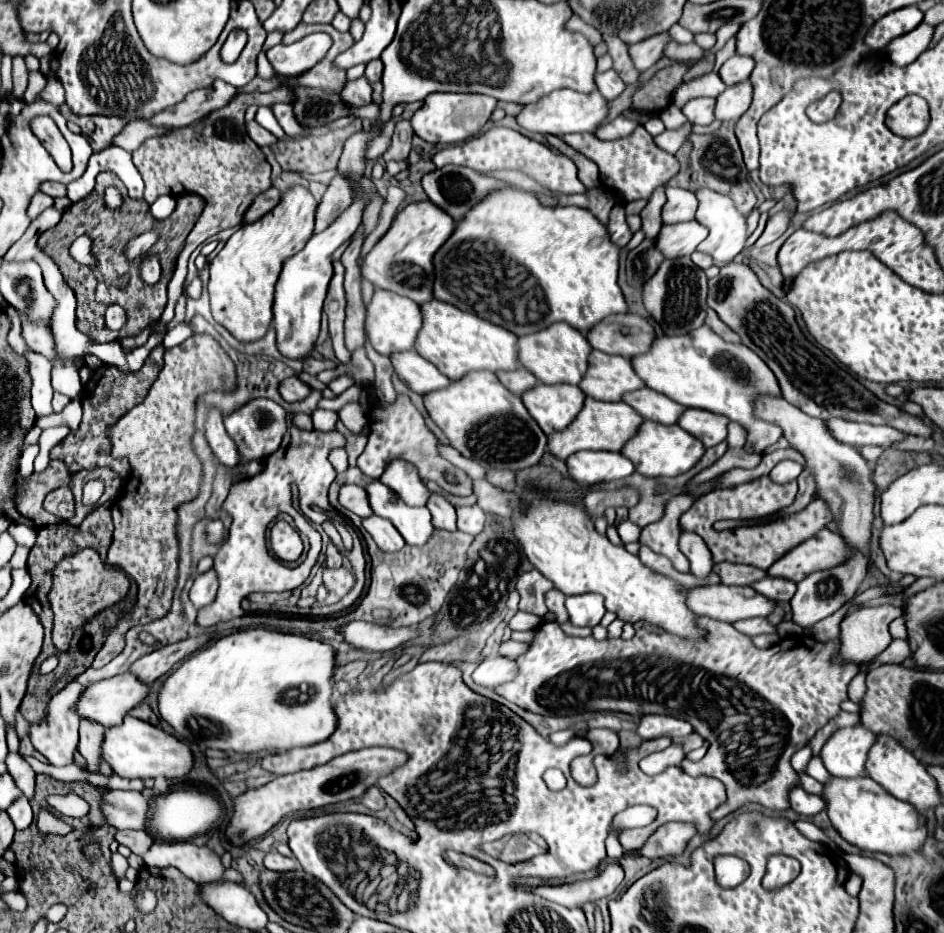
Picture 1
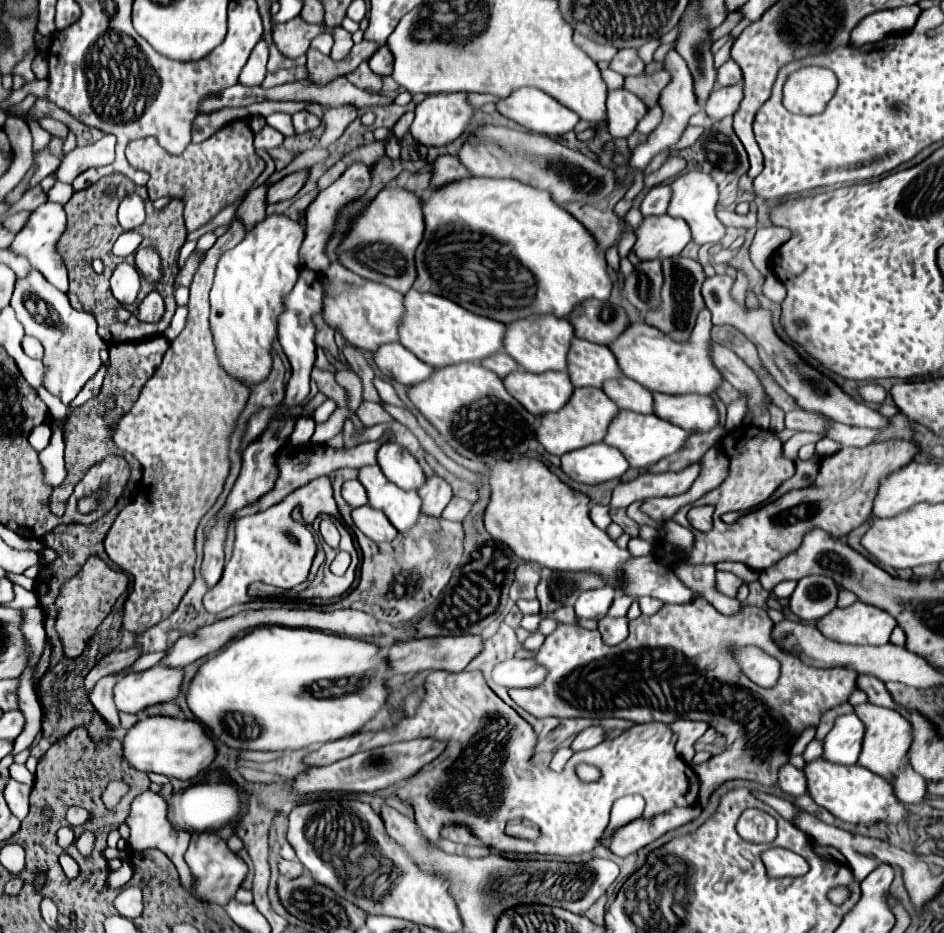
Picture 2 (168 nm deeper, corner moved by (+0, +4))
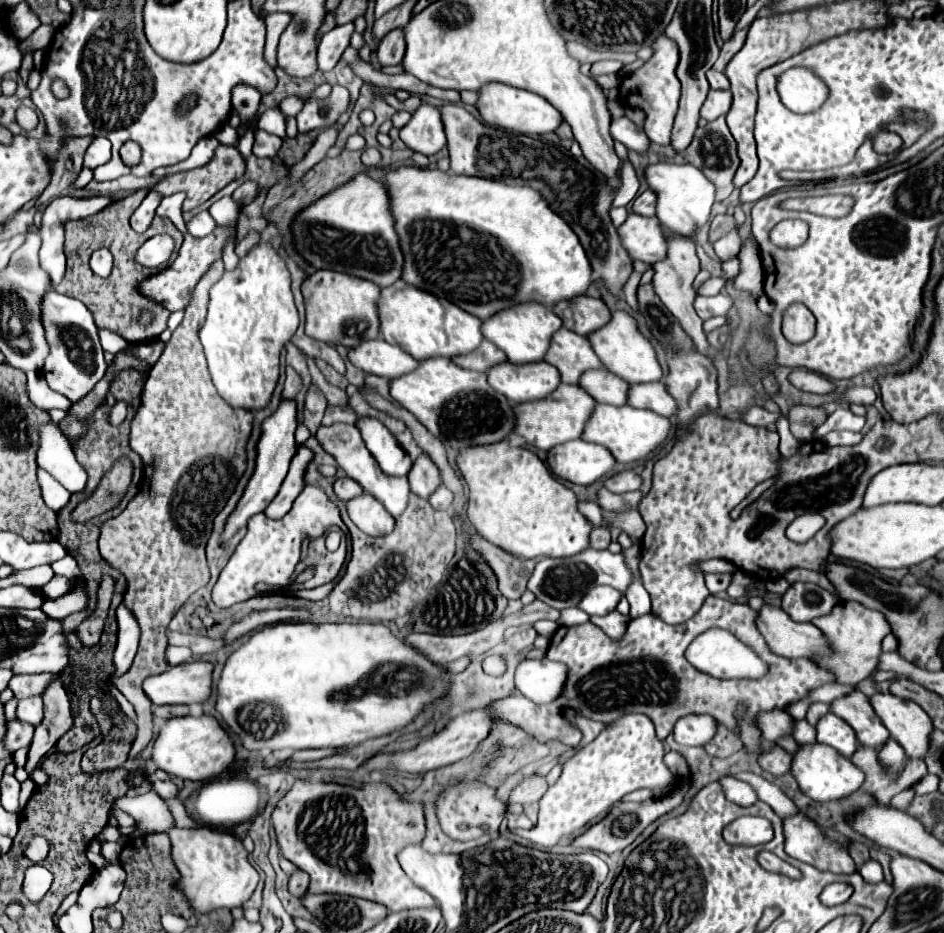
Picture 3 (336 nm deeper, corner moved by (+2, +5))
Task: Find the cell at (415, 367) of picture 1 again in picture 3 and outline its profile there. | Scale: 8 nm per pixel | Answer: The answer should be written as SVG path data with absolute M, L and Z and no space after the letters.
M382 338L364 340L356 348L348 350L348 360L366 374L382 376L388 380L402 376L418 366L410 354L402 352L398 346L388 344Z

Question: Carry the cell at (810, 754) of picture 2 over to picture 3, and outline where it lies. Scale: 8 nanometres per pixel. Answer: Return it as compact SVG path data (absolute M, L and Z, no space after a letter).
M794 720L794 724L792 724L792 738L798 744L814 744L816 742L814 726L810 726L806 720Z

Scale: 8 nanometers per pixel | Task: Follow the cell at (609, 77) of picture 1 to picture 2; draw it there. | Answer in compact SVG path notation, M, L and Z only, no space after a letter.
M624 87L608 91L608 129L612 137L628 137L638 121L648 113L648 107L644 101L640 101L634 93L626 91Z

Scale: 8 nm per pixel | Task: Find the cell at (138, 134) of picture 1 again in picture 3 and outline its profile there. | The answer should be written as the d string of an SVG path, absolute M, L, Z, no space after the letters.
M104 136L94 138L92 144L86 150L84 166L96 168L96 166L106 164L111 159L111 147L111 142L108 142L108 138L104 138Z

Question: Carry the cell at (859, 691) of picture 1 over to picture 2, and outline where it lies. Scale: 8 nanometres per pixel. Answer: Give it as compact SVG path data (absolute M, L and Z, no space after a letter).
M842 715L836 719L832 731L824 739L824 759L838 765L854 765L862 749L862 737L866 733L860 717Z

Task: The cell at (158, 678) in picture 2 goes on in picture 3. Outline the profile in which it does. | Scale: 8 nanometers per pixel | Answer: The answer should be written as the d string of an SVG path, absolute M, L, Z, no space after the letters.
M204 660L170 666L164 674L146 678L144 692L152 704L202 704L212 694L212 672L214 664Z

